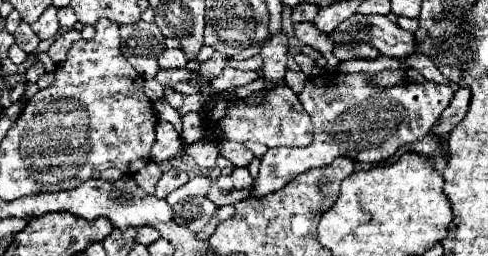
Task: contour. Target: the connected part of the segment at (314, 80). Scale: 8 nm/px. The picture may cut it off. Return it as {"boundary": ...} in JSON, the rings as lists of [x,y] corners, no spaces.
{"boundary":[[[331,71],[327,75],[311,77],[299,93],[299,101],[311,115],[313,143],[305,149],[269,149],[261,159],[259,179],[253,185],[255,197],[279,191],[299,173],[331,165],[335,157],[351,157],[353,161],[363,163],[385,161],[401,145],[423,139],[433,129],[451,99],[453,89],[433,81],[405,81],[401,85],[381,87],[371,83],[369,73]]]}

